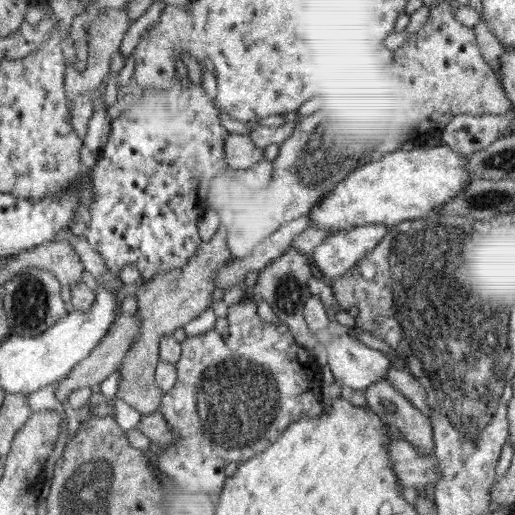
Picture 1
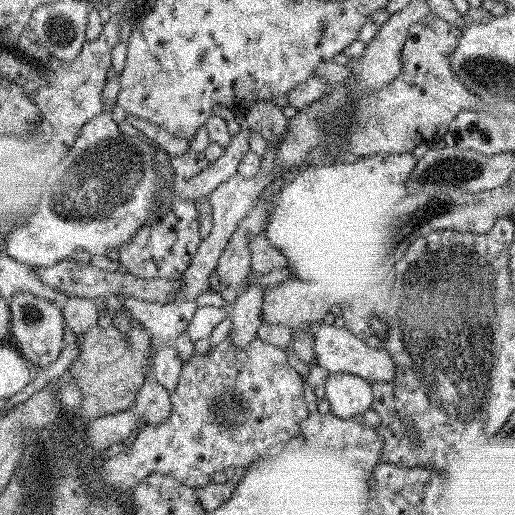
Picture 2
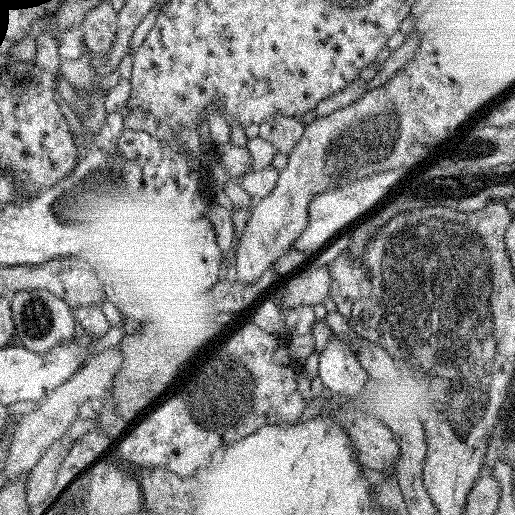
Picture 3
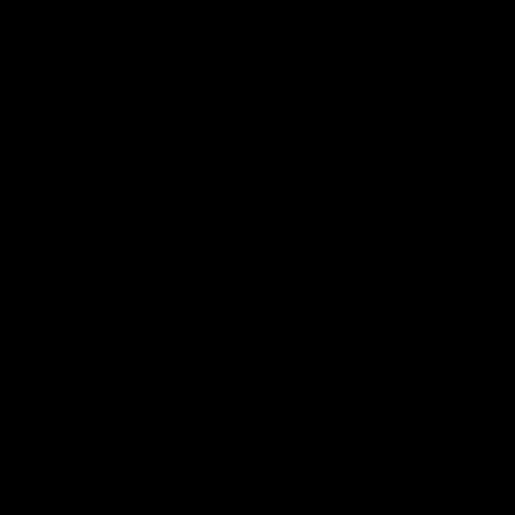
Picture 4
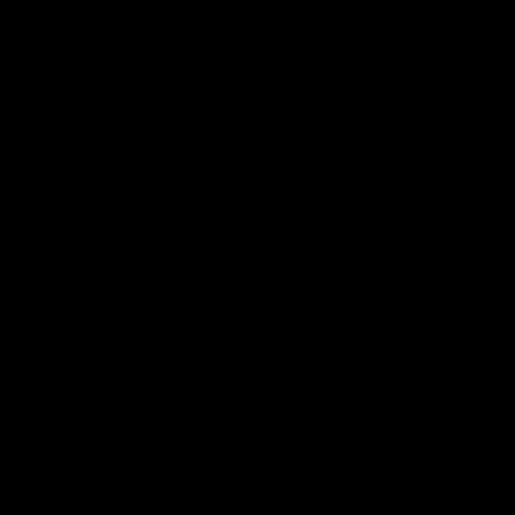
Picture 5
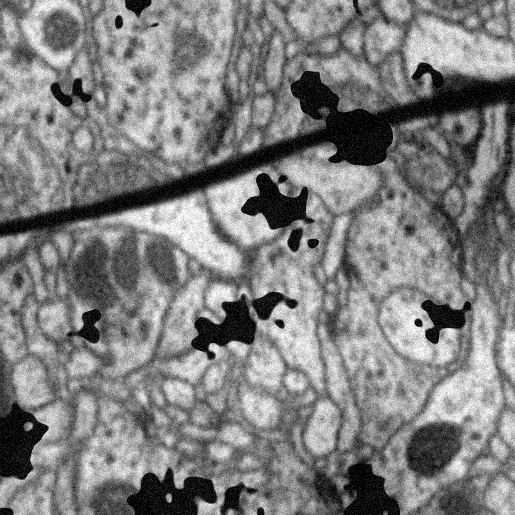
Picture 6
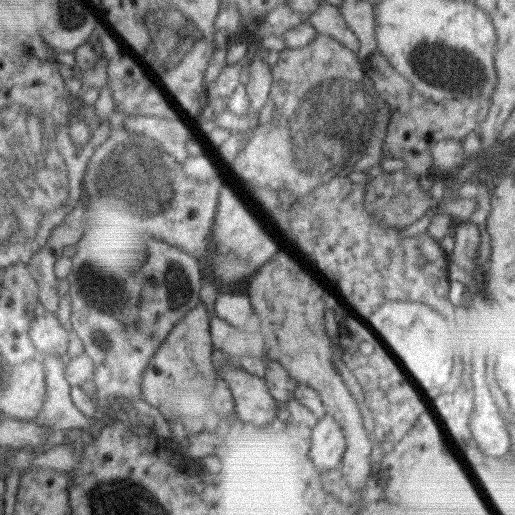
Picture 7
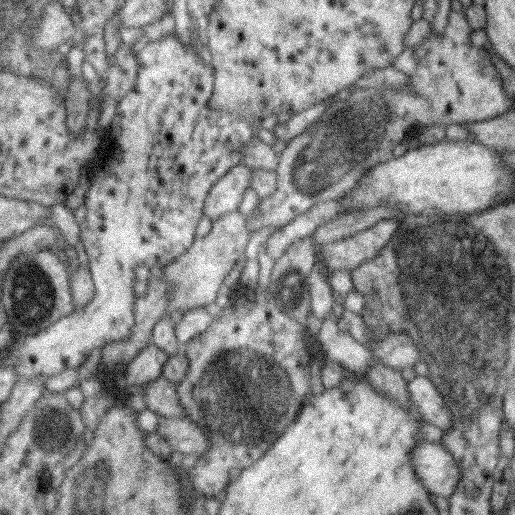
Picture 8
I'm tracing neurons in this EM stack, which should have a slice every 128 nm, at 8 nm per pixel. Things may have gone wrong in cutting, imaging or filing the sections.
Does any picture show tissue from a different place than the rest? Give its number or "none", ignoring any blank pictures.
none

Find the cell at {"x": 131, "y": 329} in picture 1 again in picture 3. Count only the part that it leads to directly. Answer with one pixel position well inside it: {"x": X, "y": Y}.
{"x": 38, "y": 430}

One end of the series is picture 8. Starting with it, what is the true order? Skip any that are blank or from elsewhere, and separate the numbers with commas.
8, 1, 3, 2, 6, 7

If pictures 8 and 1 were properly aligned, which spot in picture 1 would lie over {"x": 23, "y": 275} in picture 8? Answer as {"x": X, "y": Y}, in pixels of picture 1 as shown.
{"x": 23, "y": 275}

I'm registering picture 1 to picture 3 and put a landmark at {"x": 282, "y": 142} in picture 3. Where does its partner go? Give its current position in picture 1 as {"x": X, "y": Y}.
{"x": 272, "y": 131}

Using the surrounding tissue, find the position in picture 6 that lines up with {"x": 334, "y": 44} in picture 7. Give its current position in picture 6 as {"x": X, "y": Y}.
{"x": 345, "y": 55}

